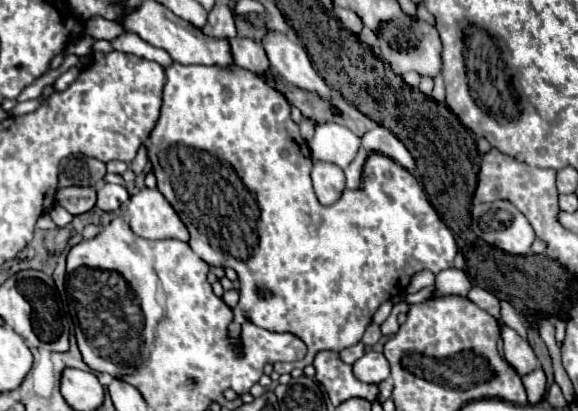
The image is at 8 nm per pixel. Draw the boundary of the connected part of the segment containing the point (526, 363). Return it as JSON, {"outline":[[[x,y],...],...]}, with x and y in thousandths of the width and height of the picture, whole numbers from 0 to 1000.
{"outline":[[[869,788],[869,822],[872,822],[872,871],[882,881],[882,891],[900,910],[917,910],[931,895],[931,876],[917,847],[917,837],[900,822],[900,813],[886,798],[875,798]]]}

